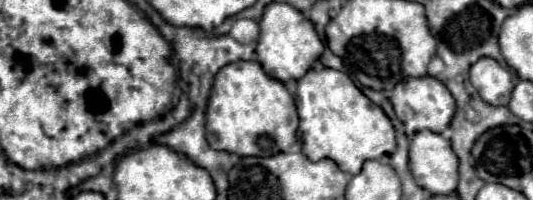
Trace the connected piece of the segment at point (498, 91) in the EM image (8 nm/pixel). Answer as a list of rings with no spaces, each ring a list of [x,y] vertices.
[[[486,57],[470,67],[470,83],[490,105],[508,105],[514,89],[512,75],[498,61]]]

